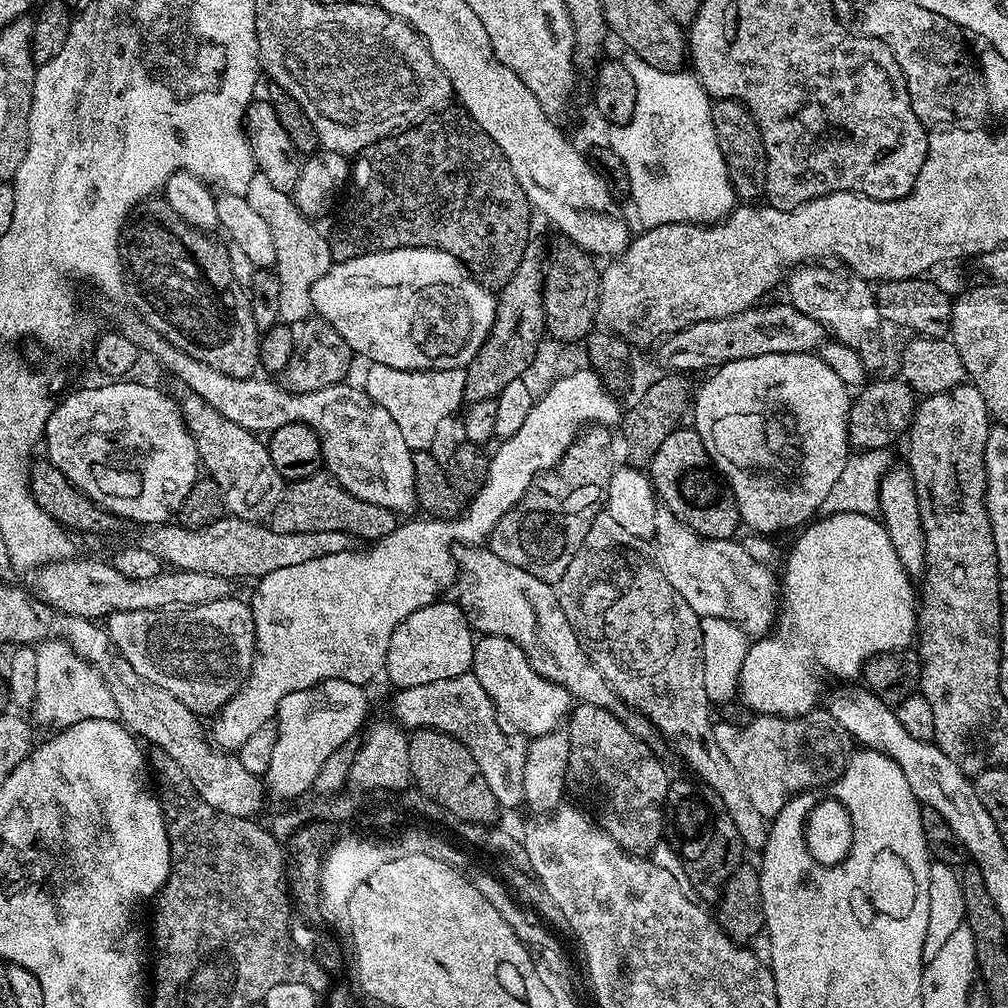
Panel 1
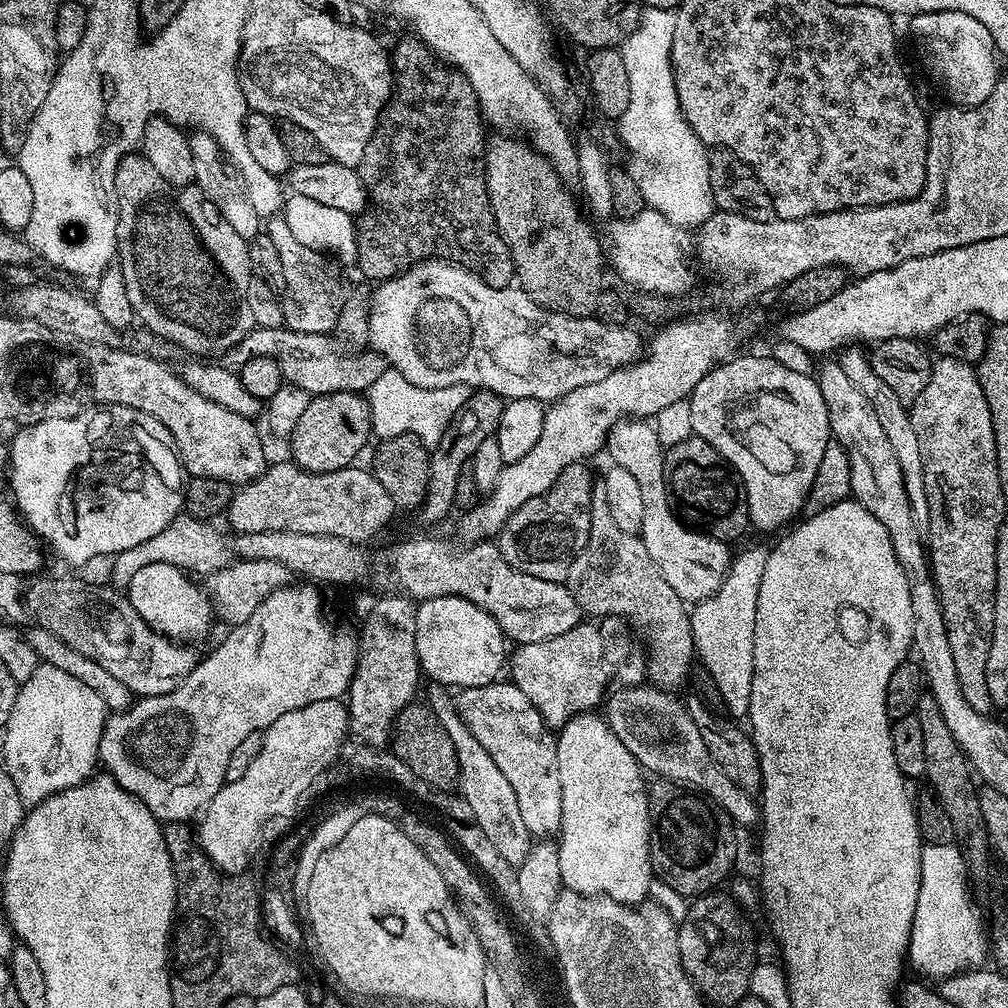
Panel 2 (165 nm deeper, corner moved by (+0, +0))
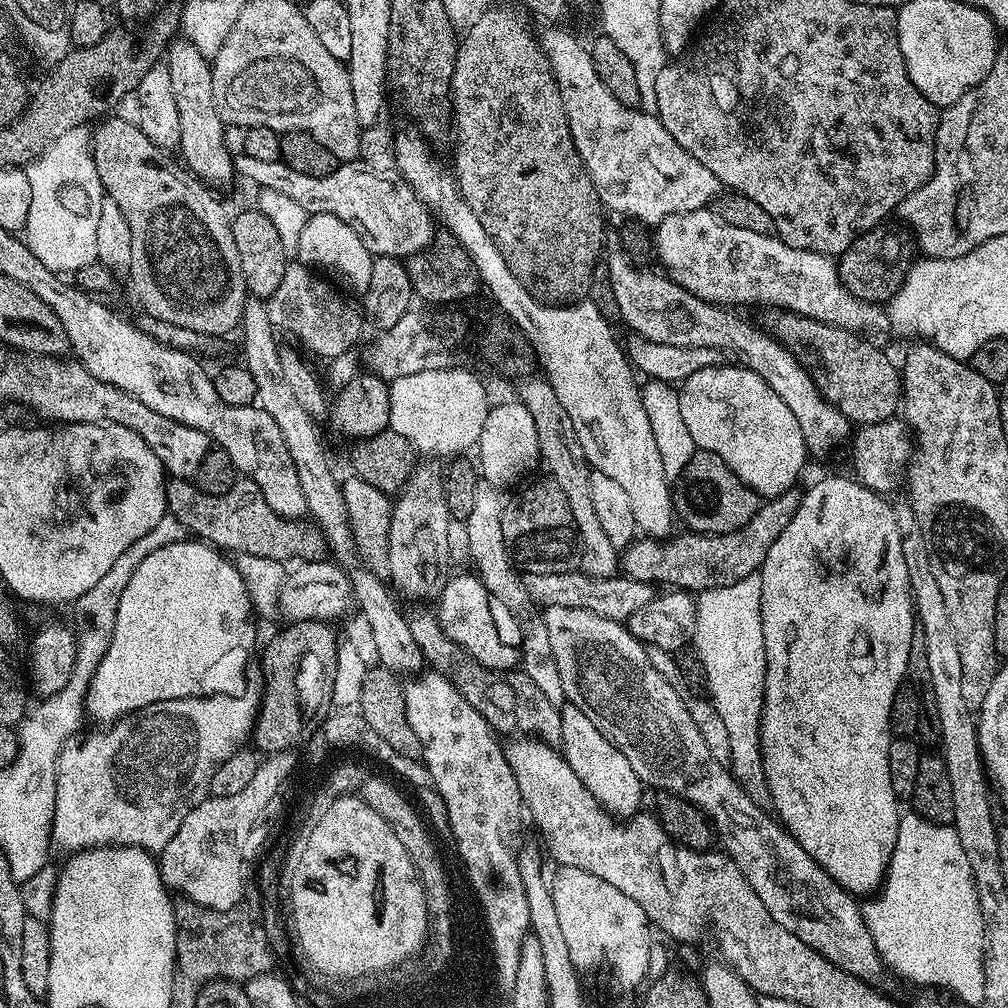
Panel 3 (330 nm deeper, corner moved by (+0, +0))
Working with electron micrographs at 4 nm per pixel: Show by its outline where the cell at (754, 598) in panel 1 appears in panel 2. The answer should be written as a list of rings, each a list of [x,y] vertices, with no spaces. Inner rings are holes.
[[[629,418],[619,420],[610,430],[606,441],[606,453],[612,464],[622,466],[629,474],[634,474],[638,487],[642,493],[642,530],[638,533],[643,540],[646,550],[650,550],[650,558],[654,558],[654,566],[670,582],[670,587],[678,598],[685,602],[699,602],[712,596],[722,586],[724,575],[728,572],[728,565],[734,560],[733,553],[728,553],[729,545],[723,540],[716,540],[706,532],[699,531],[687,524],[672,511],[664,481],[664,453],[666,449],[660,443],[655,427],[647,419]]]

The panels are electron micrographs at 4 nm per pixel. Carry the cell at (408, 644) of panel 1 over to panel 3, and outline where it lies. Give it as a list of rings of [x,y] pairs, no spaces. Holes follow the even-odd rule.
[[[479,575],[452,576],[444,582],[444,588],[438,597],[440,605],[434,608],[440,628],[446,630],[446,638],[450,638],[462,646],[480,662],[482,666],[493,668],[499,672],[515,669],[520,664],[520,653],[515,643],[507,644],[500,637],[500,628],[492,617],[493,601],[490,599],[486,586],[480,581]]]

